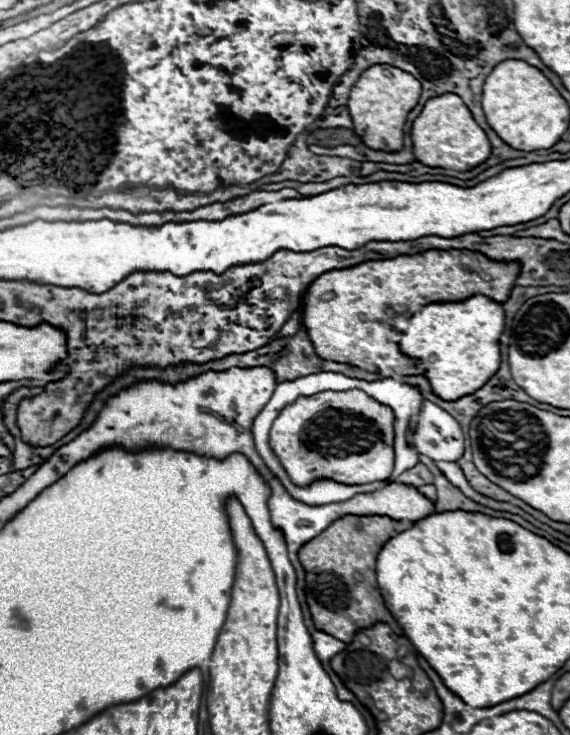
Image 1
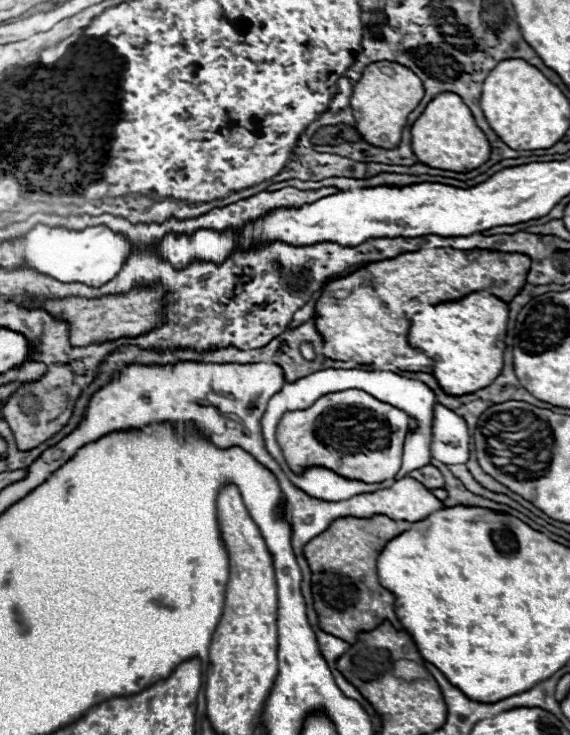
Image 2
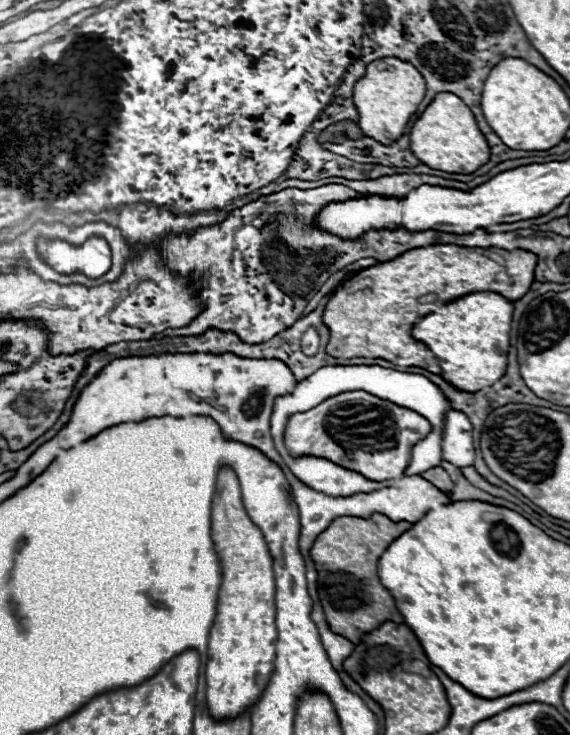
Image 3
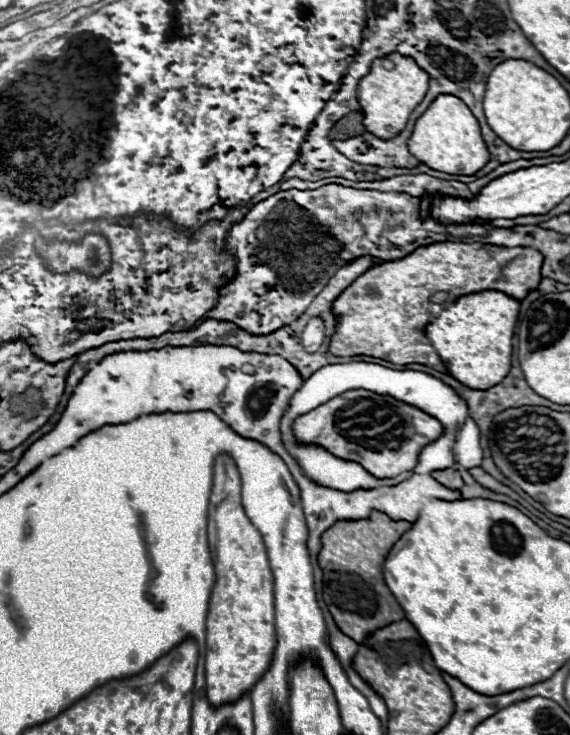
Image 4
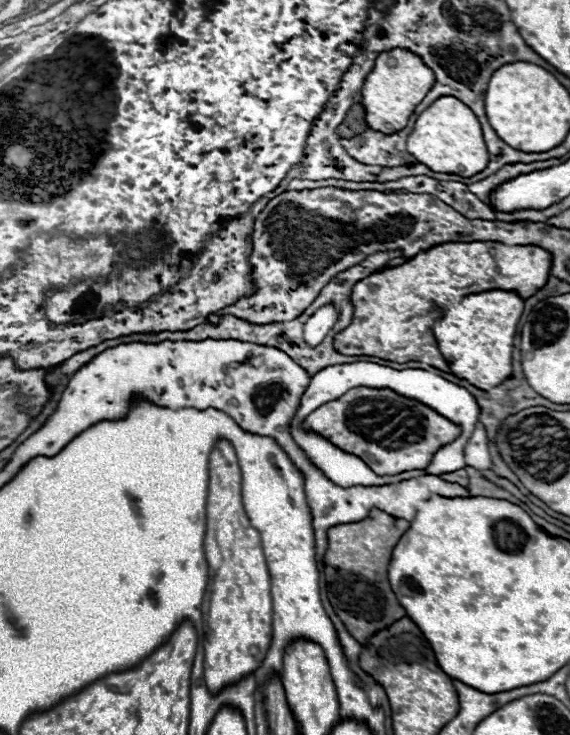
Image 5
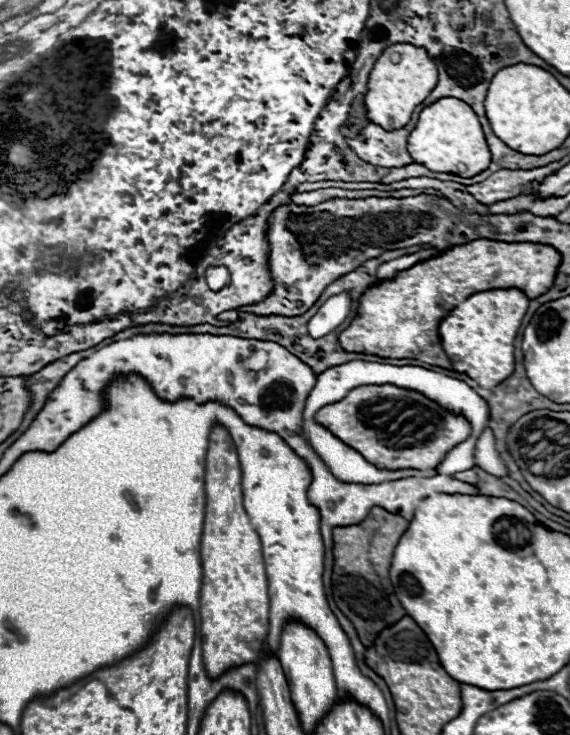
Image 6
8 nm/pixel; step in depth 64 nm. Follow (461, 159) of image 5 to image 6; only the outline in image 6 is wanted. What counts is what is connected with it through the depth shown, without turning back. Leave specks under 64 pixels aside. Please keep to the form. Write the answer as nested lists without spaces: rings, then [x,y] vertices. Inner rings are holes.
[[[440,98],[420,112],[416,128],[408,136],[408,152],[416,164],[422,164],[432,172],[450,172],[462,178],[484,172],[492,160],[476,112],[458,98]],[[460,162],[466,166],[464,172],[458,170]]]

